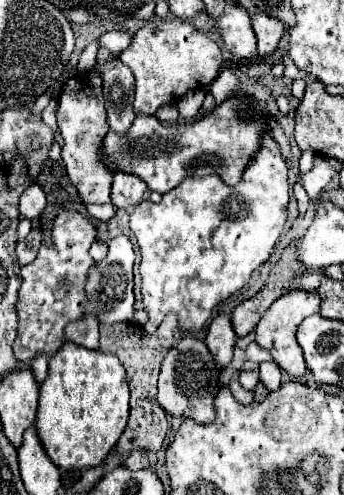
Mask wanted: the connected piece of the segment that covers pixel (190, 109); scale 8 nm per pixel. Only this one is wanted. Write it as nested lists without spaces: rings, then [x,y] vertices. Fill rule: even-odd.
[[[194,90],[194,92],[188,92],[186,96],[182,96],[182,98],[178,100],[180,116],[182,116],[184,120],[192,120],[192,118],[198,114],[198,110],[200,110],[202,100],[204,100],[204,92],[202,92],[202,90]]]

